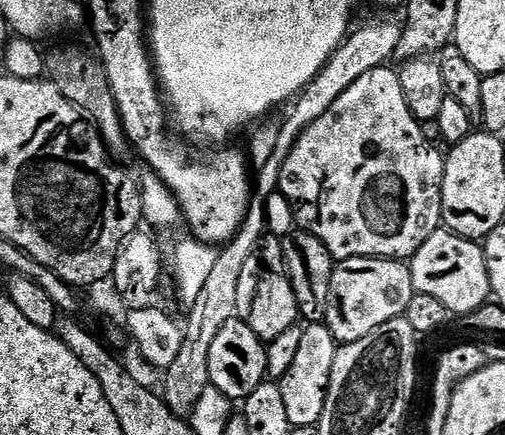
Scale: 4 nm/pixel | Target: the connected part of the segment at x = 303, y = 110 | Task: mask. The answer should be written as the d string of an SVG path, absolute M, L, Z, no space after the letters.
M401 17L374 18L371 22L364 23L359 30L358 27L351 29L342 42L342 47L331 56L328 64L324 64L322 71L303 88L297 98L293 99L289 107L290 115L281 119L282 127L279 130L273 155L269 157L268 164L256 170L256 179L252 184L253 194L244 224L238 229L237 236L217 251L218 259L213 265L208 280L205 281L204 288L200 291L200 296L188 307L190 319L184 322L180 352L171 366L164 370L164 376L166 376L164 397L173 414L190 416L200 396L203 396L204 390L211 385L208 352L212 352L212 343L220 333L220 328L224 328L224 324L228 324L228 320L232 320L237 315L236 287L240 285L240 271L244 269L248 256L256 252L256 244L260 244L260 240L267 233L266 197L269 194L279 193L278 181L282 175L284 160L288 160L288 154L292 152L292 148L296 148L296 142L300 140L302 133L313 122L320 120L320 116L324 116L324 112L328 112L332 104L336 104L336 96L341 96L347 88L352 88L352 84L356 84L356 80L364 76L364 72L372 72L372 68L387 65L391 61L390 57L393 59L397 55L403 25Z

